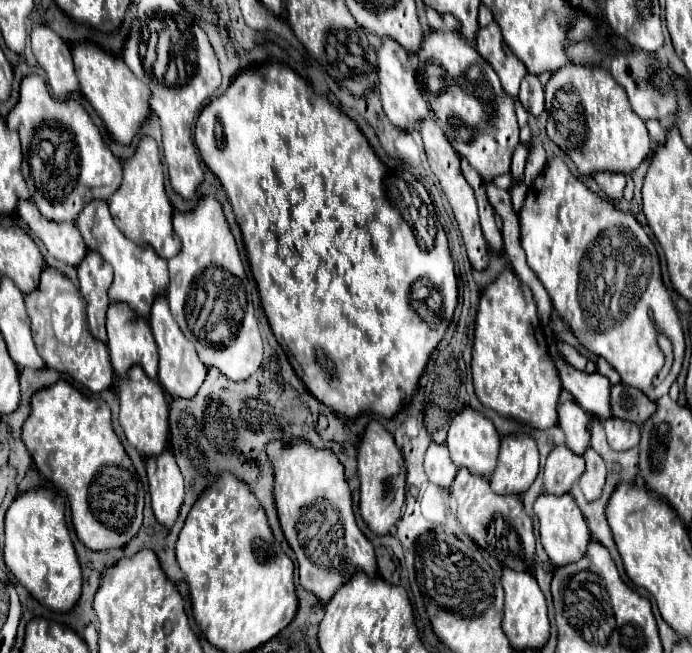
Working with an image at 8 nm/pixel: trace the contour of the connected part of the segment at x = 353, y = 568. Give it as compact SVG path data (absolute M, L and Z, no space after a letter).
M310 442L284 446L268 444L274 464L274 498L282 532L296 554L300 584L314 592L322 602L346 584L356 572L376 576L376 556L370 540L356 526L352 494L344 480L344 466L332 450L316 450Z

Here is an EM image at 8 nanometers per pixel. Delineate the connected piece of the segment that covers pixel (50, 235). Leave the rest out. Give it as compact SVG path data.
M20 200L18 214L28 224L28 228L44 242L50 256L70 266L80 264L86 254L86 246L74 222L46 220L32 200Z

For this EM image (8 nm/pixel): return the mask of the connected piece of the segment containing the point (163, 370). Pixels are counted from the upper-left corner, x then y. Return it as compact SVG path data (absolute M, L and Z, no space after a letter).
M156 298L150 314L150 328L160 352L160 368L158 368L158 380L162 388L172 396L172 398L194 398L198 388L204 382L206 376L206 366L200 362L192 342L188 342L182 334L180 328L176 326L176 320L172 318L168 310L166 298Z

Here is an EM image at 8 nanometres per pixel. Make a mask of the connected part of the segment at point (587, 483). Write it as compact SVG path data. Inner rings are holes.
M588 448L584 452L584 460L586 460L586 470L580 476L580 488L586 496L586 500L596 500L602 494L604 488L604 480L606 480L606 466L600 458L600 454L596 454L596 450Z

